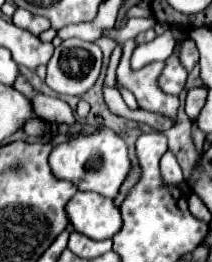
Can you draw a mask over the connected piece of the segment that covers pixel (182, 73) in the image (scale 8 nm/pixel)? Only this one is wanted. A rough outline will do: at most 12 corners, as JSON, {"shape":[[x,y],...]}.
{"shape":[[179,54],[165,60],[159,88],[179,96],[185,88],[187,70]]}

